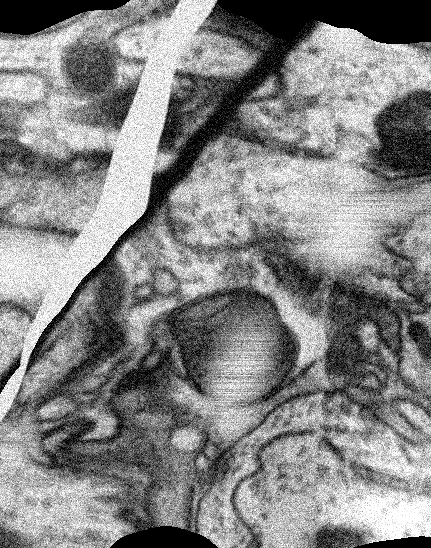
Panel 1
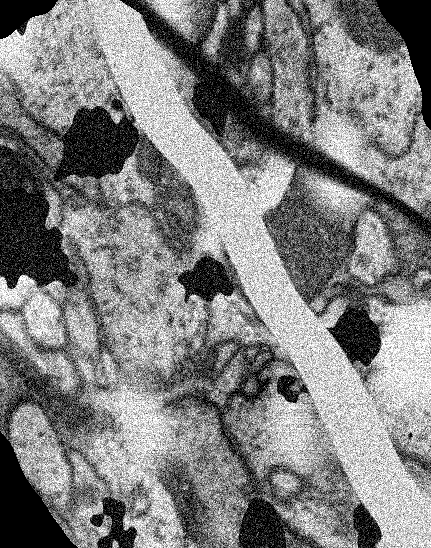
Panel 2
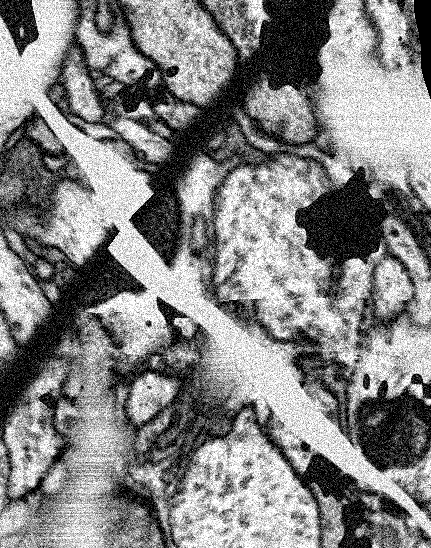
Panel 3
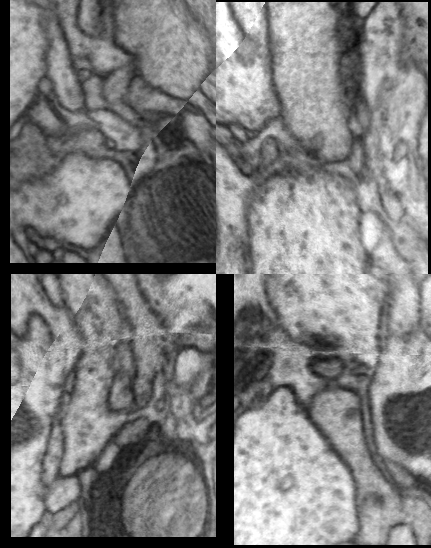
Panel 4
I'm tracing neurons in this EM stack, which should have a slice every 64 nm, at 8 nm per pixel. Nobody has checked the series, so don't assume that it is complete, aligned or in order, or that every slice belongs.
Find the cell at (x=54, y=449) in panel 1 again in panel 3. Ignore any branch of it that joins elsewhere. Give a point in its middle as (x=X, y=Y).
(x=38, y=127)

